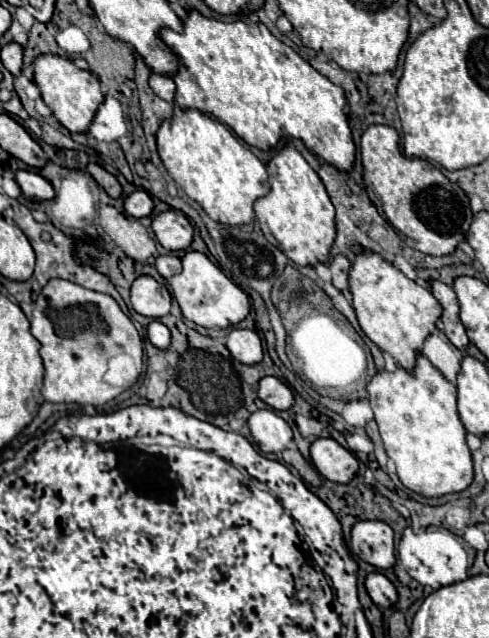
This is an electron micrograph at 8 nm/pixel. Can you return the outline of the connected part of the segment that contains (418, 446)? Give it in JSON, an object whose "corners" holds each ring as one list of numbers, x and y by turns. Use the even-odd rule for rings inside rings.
{"corners":[[417,353,413,371,397,367,393,373,375,373,367,391,385,451,395,461,397,475,407,489,425,497,441,497,471,485,473,461,457,413,457,389,425,355]]}

